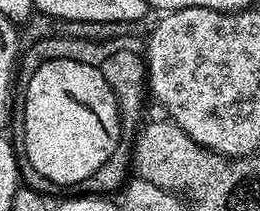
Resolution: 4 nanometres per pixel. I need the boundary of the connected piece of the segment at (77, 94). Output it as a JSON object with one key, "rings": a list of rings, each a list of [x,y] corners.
{"rings":[[[66,58],[39,66],[24,96],[28,107],[26,156],[33,156],[38,171],[49,172],[52,180],[76,180],[78,174],[92,172],[92,167],[108,156],[110,141],[116,140],[113,97],[114,90],[99,67]]]}

